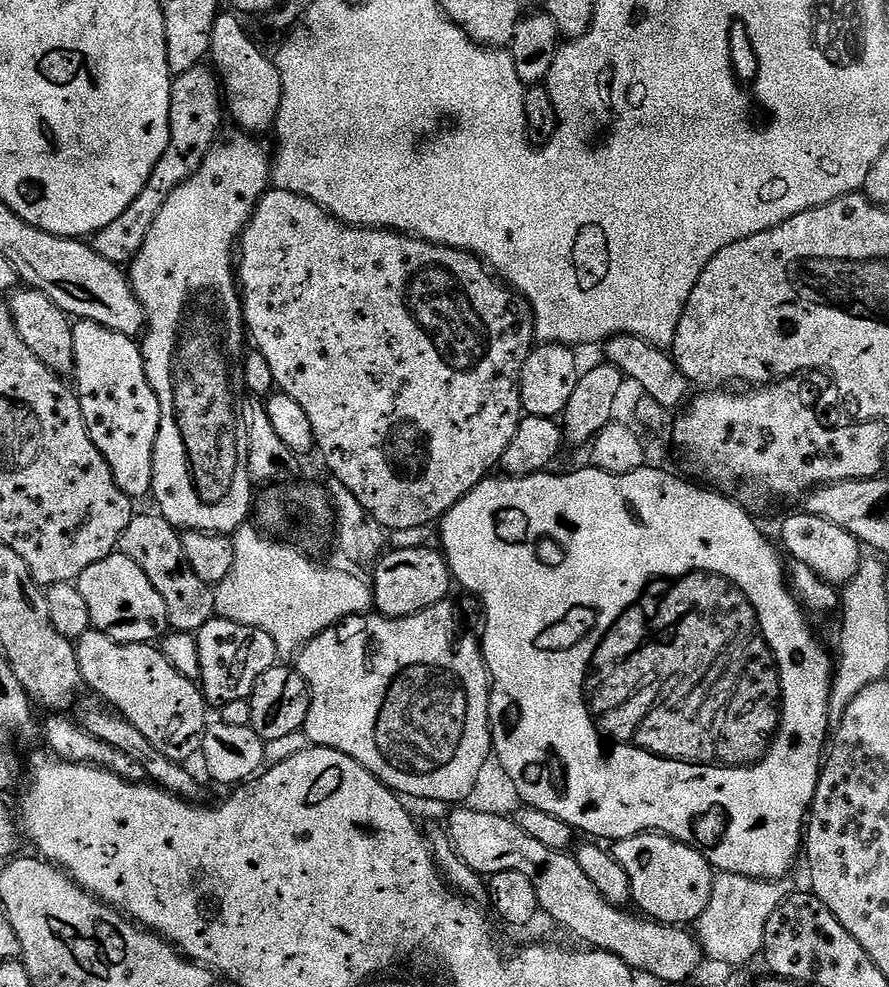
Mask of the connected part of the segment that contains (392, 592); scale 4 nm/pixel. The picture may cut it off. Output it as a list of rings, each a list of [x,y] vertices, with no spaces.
[[[432,546],[385,551],[376,560],[374,569],[376,573],[373,574],[370,585],[372,603],[379,615],[389,618],[418,614],[430,606],[445,603],[449,599],[448,591],[454,588],[443,551]]]

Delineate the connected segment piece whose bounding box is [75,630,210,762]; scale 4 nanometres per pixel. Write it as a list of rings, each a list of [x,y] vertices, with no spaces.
[[[89,630],[75,641],[76,657],[85,685],[93,688],[95,695],[109,709],[115,710],[133,724],[140,733],[166,758],[188,762],[192,755],[201,751],[204,730],[210,723],[209,709],[204,702],[204,694],[193,681],[187,680],[170,661],[163,656],[159,647],[152,644],[119,644],[106,634]]]

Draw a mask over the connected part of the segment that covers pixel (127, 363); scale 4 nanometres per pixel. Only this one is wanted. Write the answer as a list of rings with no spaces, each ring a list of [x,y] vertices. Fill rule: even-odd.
[[[76,320],[72,333],[76,359],[74,391],[80,397],[90,438],[102,458],[106,458],[120,489],[133,498],[147,497],[152,490],[160,407],[158,394],[154,394],[146,378],[141,345],[131,336],[89,320]]]

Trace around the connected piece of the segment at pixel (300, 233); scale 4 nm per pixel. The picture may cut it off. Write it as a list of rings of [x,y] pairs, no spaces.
[[[269,190],[256,204],[250,222],[238,241],[238,283],[244,302],[244,326],[255,351],[266,358],[276,379],[275,387],[290,394],[310,418],[318,452],[324,455],[331,475],[346,486],[378,520],[392,532],[414,526],[435,525],[471,488],[478,486],[501,463],[504,451],[519,430],[520,371],[534,347],[532,308],[523,296],[512,291],[503,280],[486,267],[484,261],[457,248],[431,244],[390,232],[383,228],[354,228],[334,219],[325,208],[318,207],[293,192]]]

